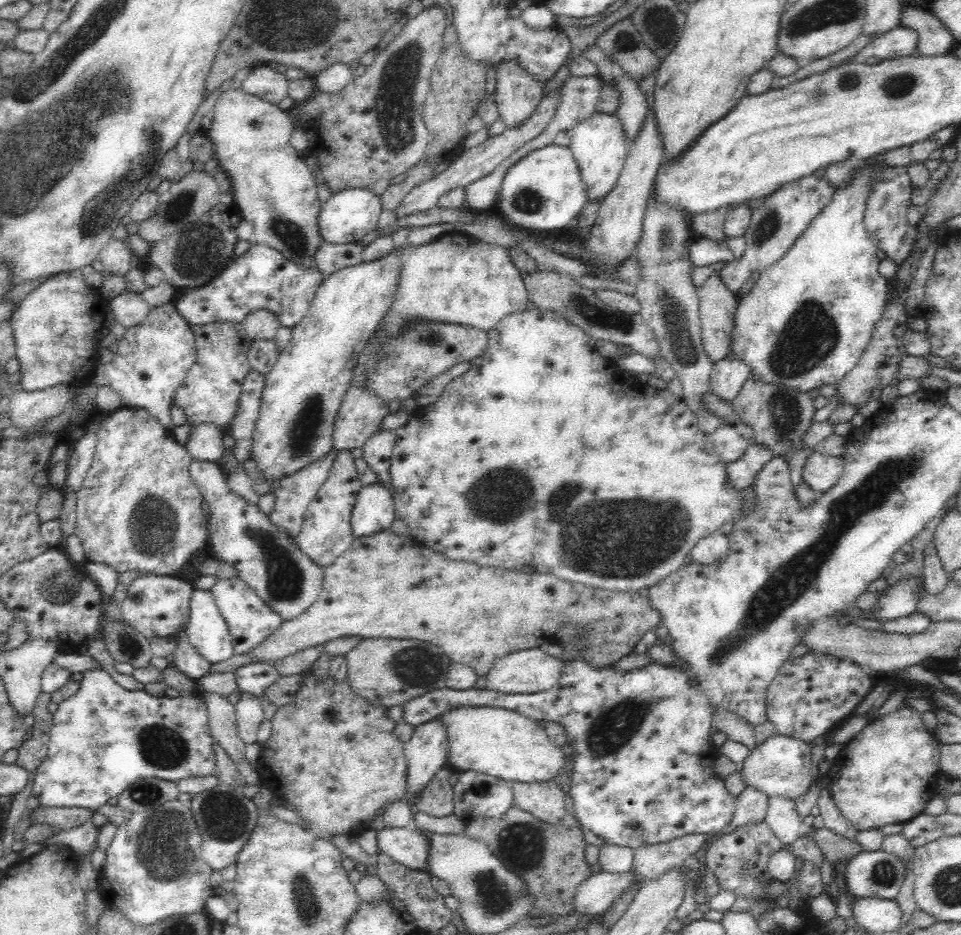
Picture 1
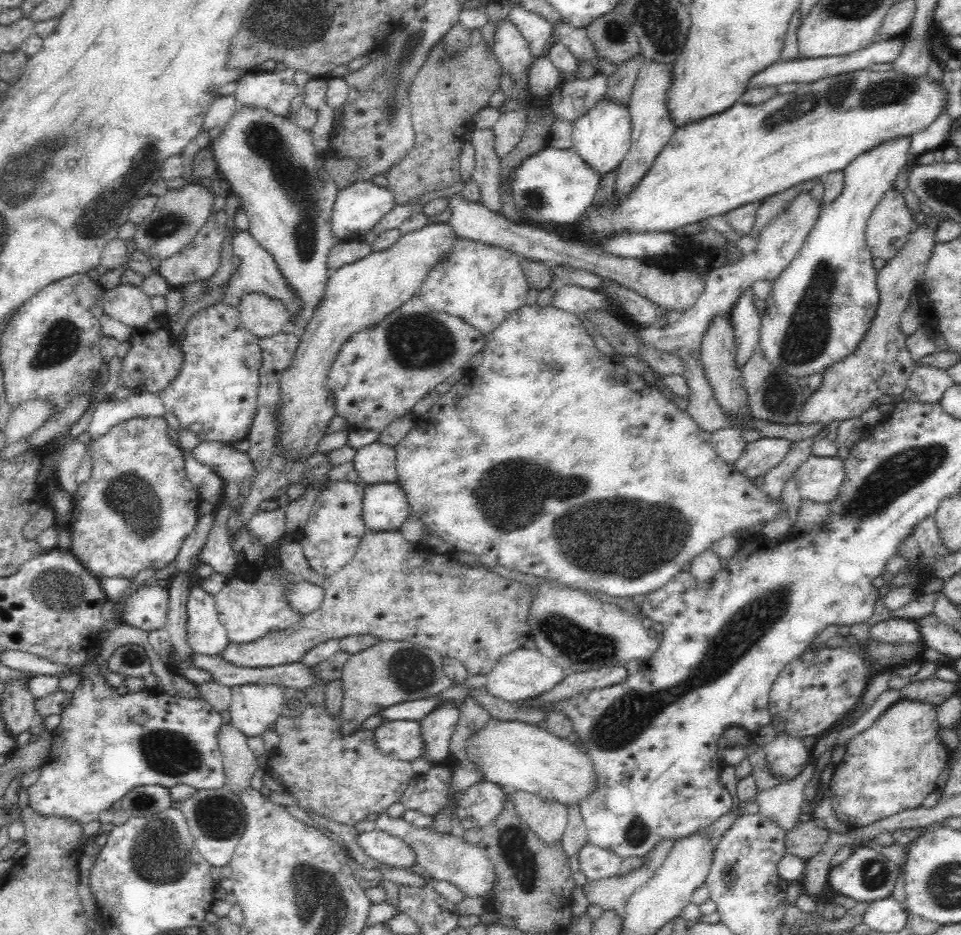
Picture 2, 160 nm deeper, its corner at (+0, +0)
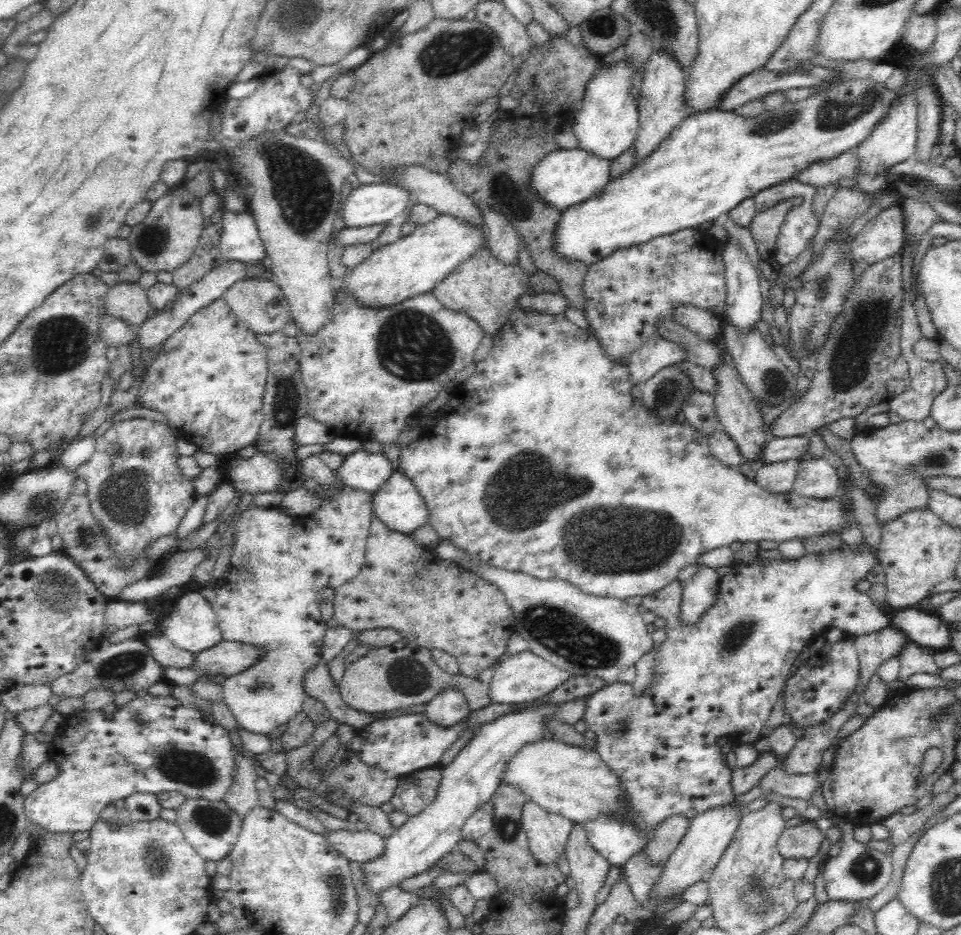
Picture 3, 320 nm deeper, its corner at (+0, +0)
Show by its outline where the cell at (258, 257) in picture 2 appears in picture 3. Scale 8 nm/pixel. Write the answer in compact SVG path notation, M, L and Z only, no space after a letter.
M221 207L220 251L222 257L229 261L258 263L266 256L266 248L254 217L247 209L229 211Z

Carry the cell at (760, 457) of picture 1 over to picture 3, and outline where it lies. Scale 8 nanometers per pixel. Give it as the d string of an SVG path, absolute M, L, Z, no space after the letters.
M808 434L786 438L767 439L763 446L759 463L760 466L764 466L788 459L802 458L803 454L808 451L809 448L810 439L808 439Z

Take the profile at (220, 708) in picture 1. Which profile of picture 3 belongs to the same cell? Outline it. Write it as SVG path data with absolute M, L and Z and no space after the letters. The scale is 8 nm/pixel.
M234 755L236 761L236 778L234 778L230 790L225 796L225 804L229 810L238 814L242 819L247 817L247 814L252 812L256 806L259 806L259 793L256 787L256 772L253 765L253 759L248 756Z

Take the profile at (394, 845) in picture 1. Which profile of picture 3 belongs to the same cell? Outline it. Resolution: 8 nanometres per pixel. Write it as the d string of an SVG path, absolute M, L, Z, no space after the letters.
M334 829L322 835L349 862L368 863L384 854L384 837L372 831Z

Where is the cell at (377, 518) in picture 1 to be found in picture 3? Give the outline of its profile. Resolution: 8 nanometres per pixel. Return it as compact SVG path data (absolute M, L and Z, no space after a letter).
M394 471L376 492L372 493L372 512L390 530L411 535L418 528L429 524L430 515L424 497L403 472Z

